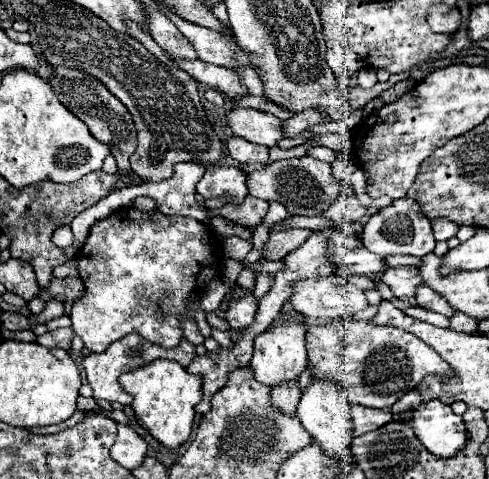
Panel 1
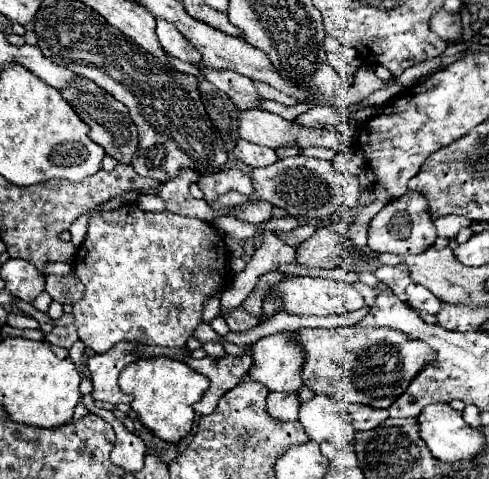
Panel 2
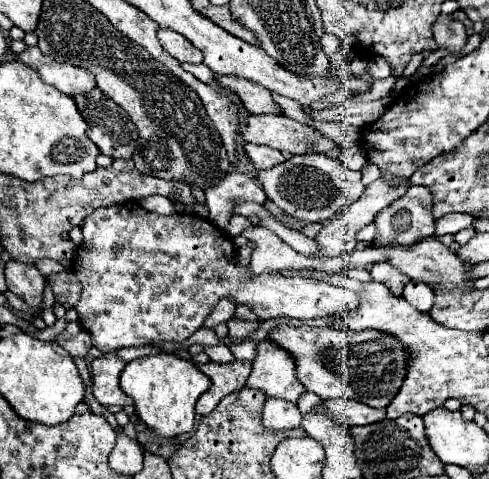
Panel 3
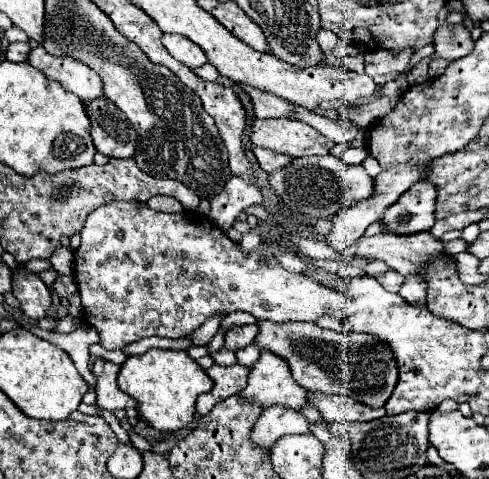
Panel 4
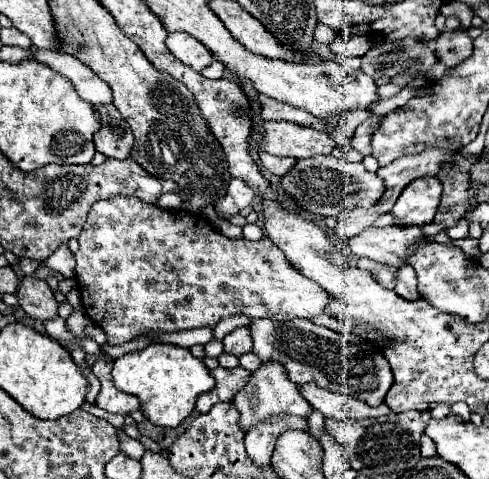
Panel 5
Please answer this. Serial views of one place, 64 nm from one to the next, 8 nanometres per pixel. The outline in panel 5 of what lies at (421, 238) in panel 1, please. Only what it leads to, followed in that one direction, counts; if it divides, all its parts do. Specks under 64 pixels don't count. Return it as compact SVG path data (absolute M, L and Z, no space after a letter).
M424 176L408 184L408 188L404 188L394 208L390 210L394 216L394 226L430 224L440 202L440 194L440 180L436 180L434 176Z

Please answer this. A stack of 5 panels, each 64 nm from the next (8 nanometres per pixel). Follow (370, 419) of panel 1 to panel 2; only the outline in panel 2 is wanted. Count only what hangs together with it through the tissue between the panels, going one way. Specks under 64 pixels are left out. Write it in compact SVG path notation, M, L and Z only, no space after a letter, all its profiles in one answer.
M350 404L348 412L352 416L354 430L372 430L390 416L388 410L376 410L376 408L364 406L364 404Z

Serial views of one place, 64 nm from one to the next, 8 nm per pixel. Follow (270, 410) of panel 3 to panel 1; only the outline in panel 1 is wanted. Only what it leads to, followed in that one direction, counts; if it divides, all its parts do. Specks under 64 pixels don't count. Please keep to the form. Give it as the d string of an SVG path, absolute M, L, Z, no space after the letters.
M284 382L272 388L272 404L276 404L284 414L296 414L296 404L300 402L300 384Z

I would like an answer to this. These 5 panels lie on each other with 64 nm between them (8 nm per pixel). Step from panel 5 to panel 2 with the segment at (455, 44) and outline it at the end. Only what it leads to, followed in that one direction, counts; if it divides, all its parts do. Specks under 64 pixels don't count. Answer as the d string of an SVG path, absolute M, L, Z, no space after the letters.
M444 8L438 10L430 18L430 30L448 42L458 42L460 30L462 30L460 13L446 12Z

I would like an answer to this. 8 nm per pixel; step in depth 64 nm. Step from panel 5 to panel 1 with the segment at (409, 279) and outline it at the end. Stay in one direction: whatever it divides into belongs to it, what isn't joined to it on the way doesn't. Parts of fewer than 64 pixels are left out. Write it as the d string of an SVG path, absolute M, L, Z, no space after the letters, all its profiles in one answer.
M420 286L420 288L418 288L418 292L416 292L416 302L418 302L422 308L432 310L432 312L440 312L440 314L444 314L444 316L448 316L448 318L456 314L456 310L444 300L444 296L440 296L438 292L434 292L434 290L428 288L428 286Z

